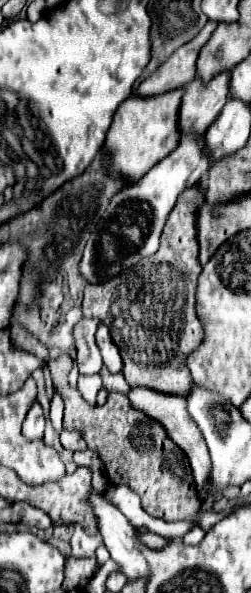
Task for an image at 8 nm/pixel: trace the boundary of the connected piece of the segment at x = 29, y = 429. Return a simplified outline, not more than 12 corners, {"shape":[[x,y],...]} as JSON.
{"shape":[[37,401],[27,411],[23,435],[41,439],[43,409]]}

